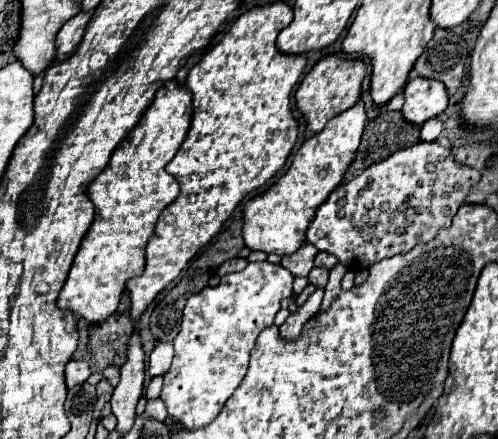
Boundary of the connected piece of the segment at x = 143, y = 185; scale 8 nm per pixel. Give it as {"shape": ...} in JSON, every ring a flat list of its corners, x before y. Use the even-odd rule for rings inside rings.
{"shape":[[172,80,158,92,136,128,118,144,108,166,88,186,86,194,96,208,96,216,70,268,68,280,58,296,58,306,90,320,106,320,118,306,126,280,144,272,144,248,156,226,160,212,172,204,180,186,166,174,166,164,178,152,192,120,190,90]]}

